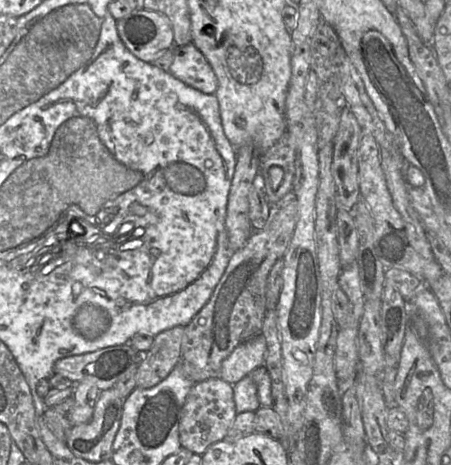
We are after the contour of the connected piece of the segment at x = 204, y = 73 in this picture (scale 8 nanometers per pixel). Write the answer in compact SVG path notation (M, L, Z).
M192 43L174 46L172 50L173 61L168 72L202 93L215 94L217 77L202 52Z

